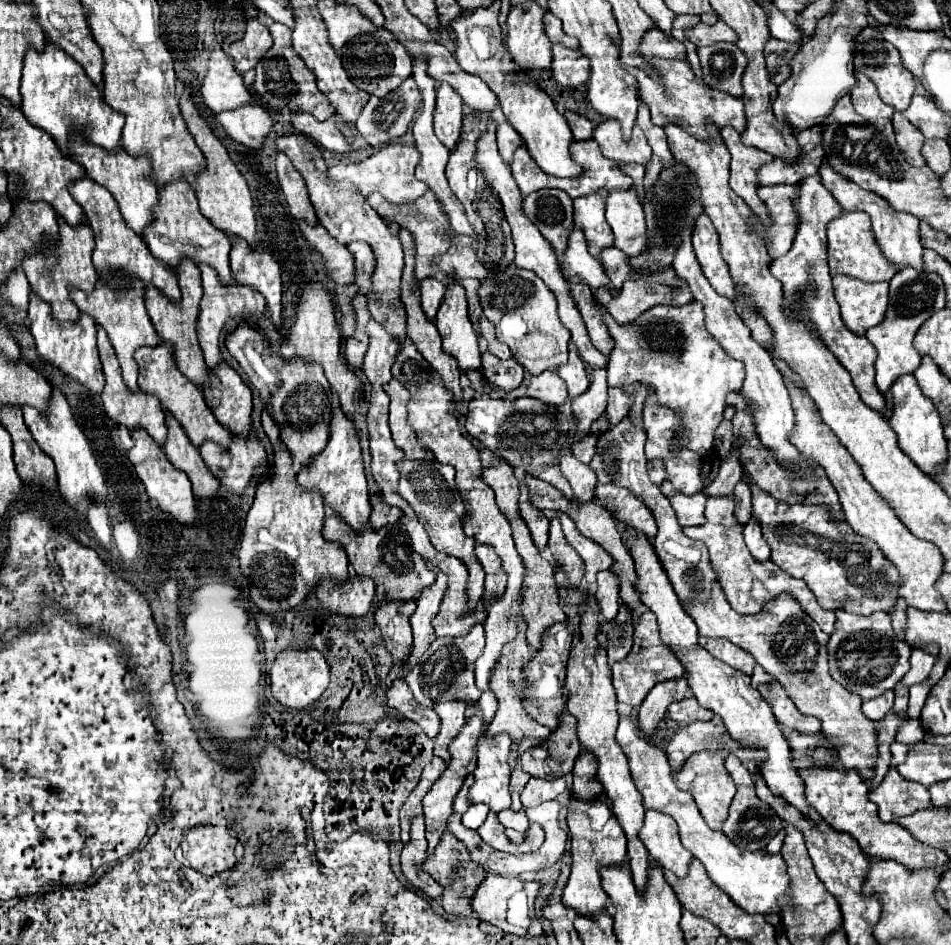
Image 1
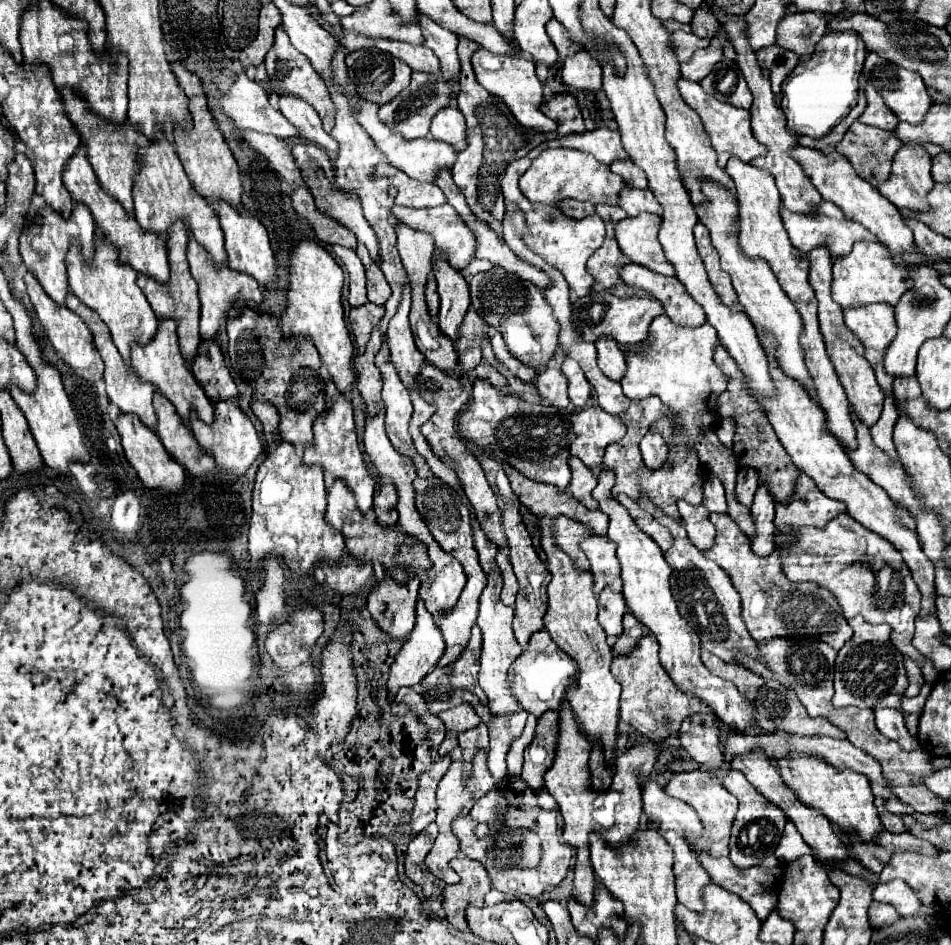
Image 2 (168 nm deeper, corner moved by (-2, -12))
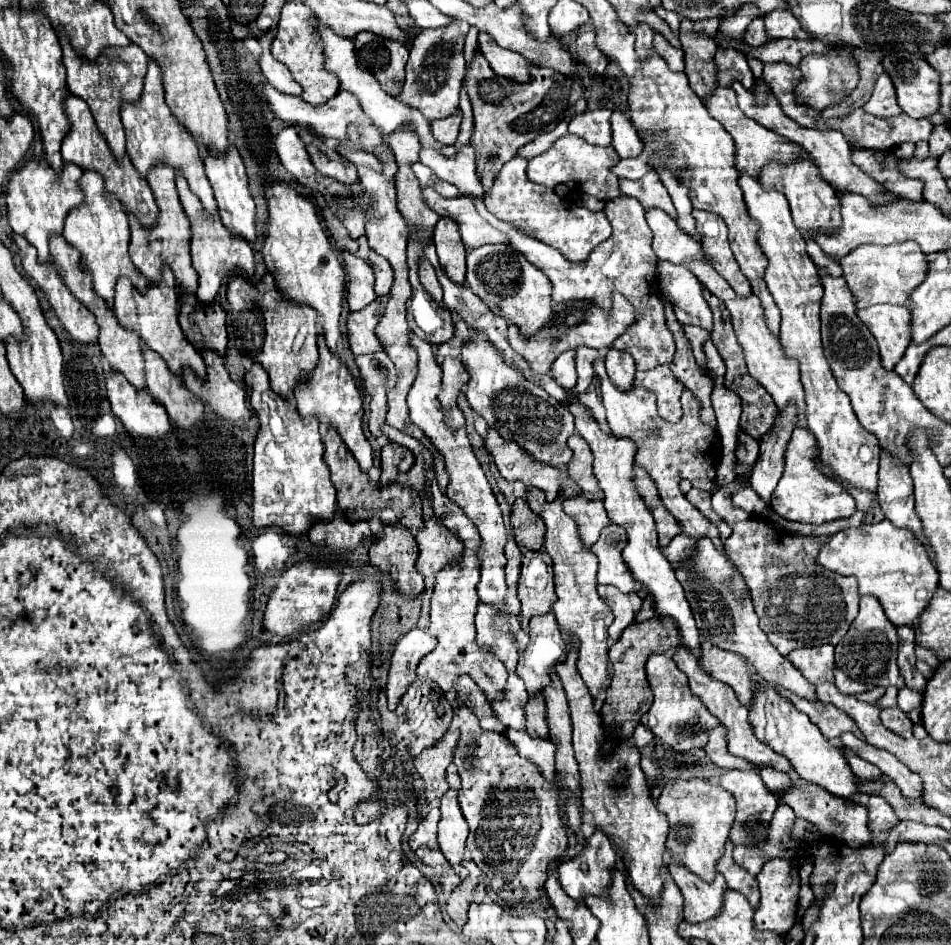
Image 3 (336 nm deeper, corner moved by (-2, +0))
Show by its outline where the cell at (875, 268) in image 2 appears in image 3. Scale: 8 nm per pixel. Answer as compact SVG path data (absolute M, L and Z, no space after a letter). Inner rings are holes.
M914 241L894 243L894 245L860 245L850 251L840 261L842 277L848 283L856 299L858 309L866 309L874 303L892 303L892 305L910 305L908 295L926 275L926 255Z

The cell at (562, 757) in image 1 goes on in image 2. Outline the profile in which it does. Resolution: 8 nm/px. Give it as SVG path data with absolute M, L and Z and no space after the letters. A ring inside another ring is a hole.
M546 711L546 715L542 715L538 719L536 725L536 737L534 743L538 743L540 747L544 747L548 751L548 761L544 761L546 765L554 759L554 751L556 751L556 739L558 739L558 711Z

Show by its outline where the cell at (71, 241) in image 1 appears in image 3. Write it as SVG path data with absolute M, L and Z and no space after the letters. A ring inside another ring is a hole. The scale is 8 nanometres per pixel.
M44 159L40 163L28 161L20 171L16 171L10 177L10 187L6 189L8 223L16 235L22 235L30 245L38 249L40 263L50 261L50 251L48 251L50 235L62 235L66 215L74 207L84 203L84 193L78 185L80 177L82 177L82 171L78 171L78 167L70 167L70 163L64 163L62 177L58 179Z

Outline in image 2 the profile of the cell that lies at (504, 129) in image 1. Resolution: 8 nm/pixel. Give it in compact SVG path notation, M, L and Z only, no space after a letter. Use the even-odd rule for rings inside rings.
M524 157L520 161L514 161L508 165L504 177L502 177L502 195L506 201L512 201L522 213L524 213L524 219L528 223L528 229L526 229L526 243L532 251L538 251L538 255L542 255L542 259L546 259L546 263L550 263L552 267L556 267L564 279L568 281L568 287L570 287L570 301L578 301L580 297L588 295L590 289L592 289L592 283L594 279L588 275L586 271L586 261L588 257L598 249L602 247L604 243L604 223L598 215L590 215L586 219L570 219L566 215L562 215L562 211L558 211L558 205L540 205L540 203L530 203L518 189L518 179L522 177L522 173L530 167L530 159Z

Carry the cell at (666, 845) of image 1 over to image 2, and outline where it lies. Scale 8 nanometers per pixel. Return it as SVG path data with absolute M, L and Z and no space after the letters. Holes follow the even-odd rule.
M662 831L664 839L674 849L674 875L676 875L676 897L690 911L704 911L702 907L702 887L710 883L710 875L698 863L686 839L682 839L674 831Z

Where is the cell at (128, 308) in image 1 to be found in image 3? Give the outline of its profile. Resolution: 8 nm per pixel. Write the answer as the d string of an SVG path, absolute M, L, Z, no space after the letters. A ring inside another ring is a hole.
M84 173L82 175L82 189L86 191L86 203L82 207L76 207L70 211L66 217L66 227L64 227L64 237L68 245L72 245L80 253L80 263L84 271L92 275L92 285L96 295L100 295L110 309L114 309L114 295L116 295L116 283L120 277L128 277L132 285L142 293L148 289L146 277L130 263L128 257L128 243L130 243L130 227L126 215L106 199L106 191L102 191L102 179L94 173Z

